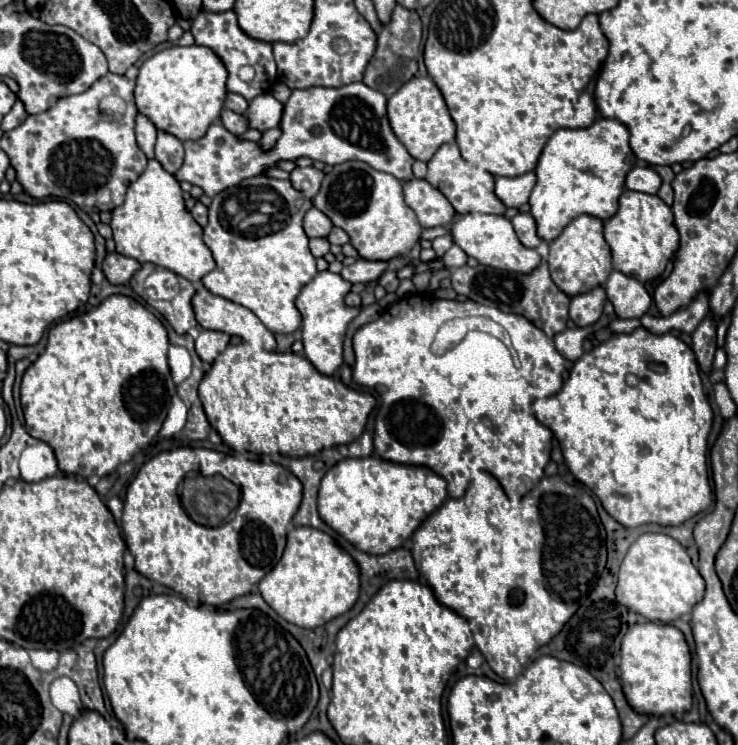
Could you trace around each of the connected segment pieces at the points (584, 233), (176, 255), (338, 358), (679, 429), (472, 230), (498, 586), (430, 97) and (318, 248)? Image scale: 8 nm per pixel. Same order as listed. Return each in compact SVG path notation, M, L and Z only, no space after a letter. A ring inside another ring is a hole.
M586 214L574 218L564 228L564 232L554 242L550 242L548 266L550 266L550 274L552 274L554 284L566 296L576 296L576 294L588 292L596 286L602 286L612 272L610 246L606 244L604 234L602 234L602 220L586 216Z
M148 160L144 174L128 186L122 206L112 210L112 232L116 252L130 256L140 264L152 262L156 266L174 270L178 276L198 284L210 270L216 268L210 248L202 240L202 226L188 214L178 180L164 172L158 160Z
M318 272L318 276L308 282L296 298L296 308L300 310L304 322L304 356L312 362L312 366L326 376L332 376L342 366L342 340L348 322L358 314L356 308L344 304L344 296L350 292L352 284L340 278L340 274Z
M642 326L630 334L612 334L610 340L602 342L574 364L570 378L558 394L538 398L532 410L536 420L558 438L564 462L574 478L586 484L598 496L604 510L622 526L678 526L712 504L706 466L712 408L702 390L694 352L676 336L656 336ZM630 372L640 378L636 386L624 382Z
M480 212L458 216L452 222L452 238L468 256L474 256L480 264L490 266L490 268L498 268L498 270L530 274L542 260L536 250L524 248L520 244L520 240L516 240L516 232L510 224L510 220L504 216L480 214Z
M478 472L474 474L474 480L470 482L466 494L462 498L448 498L436 512L432 512L432 516L428 516L428 520L424 520L424 524L414 532L412 536L412 558L416 562L418 572L428 580L428 586L432 588L436 600L440 600L440 604L444 604L446 608L452 608L458 616L462 616L464 620L468 620L476 646L482 652L482 656L486 658L488 666L504 680L516 680L518 674L526 668L526 664L530 662L530 658L536 654L536 650L544 644L548 644L562 628L564 624L576 614L580 602L590 594L590 590L596 586L604 564L606 564L606 530L598 518L596 512L596 504L590 498L590 494L584 488L566 484L560 476L544 476L536 488L532 488L532 492L528 492L522 500L518 508L512 508L510 500L506 498L502 486L498 484L498 480L488 474L488 472Z
M428 76L408 80L394 96L388 98L388 118L396 138L416 160L422 162L428 162L442 144L454 142L456 136L456 126L448 114L446 102L434 80Z
M312 238L312 240L310 240L310 252L312 252L316 258L328 254L328 250L330 250L330 244L328 244L326 238Z

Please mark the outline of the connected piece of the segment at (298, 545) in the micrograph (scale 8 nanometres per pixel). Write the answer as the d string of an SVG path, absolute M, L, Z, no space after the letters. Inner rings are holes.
M294 526L288 532L286 550L280 562L258 584L258 592L266 604L286 622L300 628L316 628L348 612L358 600L358 590L360 570L356 568L352 556L348 556L348 552L340 548L326 532L300 526Z

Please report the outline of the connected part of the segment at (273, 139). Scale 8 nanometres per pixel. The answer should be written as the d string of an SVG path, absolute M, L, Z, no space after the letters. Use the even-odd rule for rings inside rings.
M272 128L272 130L268 130L268 132L264 132L264 134L262 134L262 138L258 140L258 144L260 144L260 148L262 148L264 152L268 152L268 150L272 150L272 148L274 148L274 144L278 142L278 136L280 136L280 128Z

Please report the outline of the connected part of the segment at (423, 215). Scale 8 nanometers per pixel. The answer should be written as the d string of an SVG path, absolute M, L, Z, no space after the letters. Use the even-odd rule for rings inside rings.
M410 180L404 184L404 196L406 204L416 212L422 228L436 228L436 226L446 226L454 220L456 210L452 204L446 200L446 196L432 188L426 180Z

